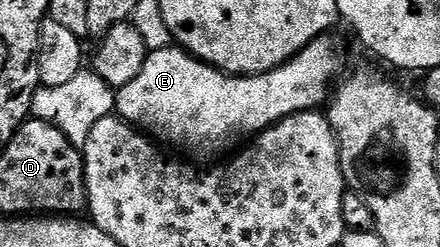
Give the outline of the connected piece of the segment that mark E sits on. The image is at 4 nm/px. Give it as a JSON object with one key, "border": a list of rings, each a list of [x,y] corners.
{"border":[[[325,34],[312,40],[291,60],[257,76],[229,76],[228,73],[220,72],[214,66],[202,63],[198,57],[192,56],[179,46],[149,51],[136,77],[126,87],[117,91],[115,115],[121,120],[127,120],[129,124],[139,128],[149,137],[165,136],[174,147],[181,148],[185,152],[183,153],[185,157],[193,161],[215,161],[239,149],[245,142],[259,136],[282,118],[295,112],[311,112],[325,103],[330,85],[333,83],[332,75],[340,64],[336,44],[330,37],[331,35]]]}

